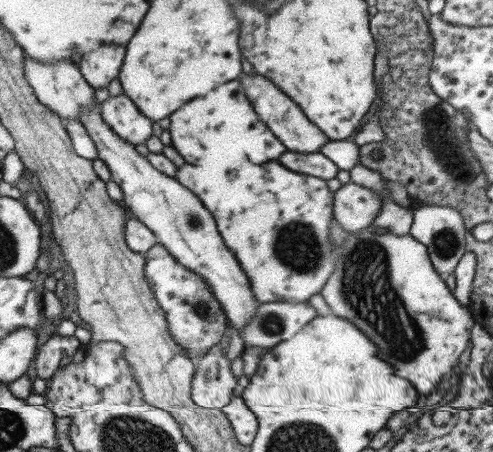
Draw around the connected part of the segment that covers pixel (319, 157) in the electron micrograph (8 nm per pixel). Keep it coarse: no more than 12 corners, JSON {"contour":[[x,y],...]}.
{"contour":[[287,150],[278,162],[288,170],[336,178],[338,166],[321,152]]}

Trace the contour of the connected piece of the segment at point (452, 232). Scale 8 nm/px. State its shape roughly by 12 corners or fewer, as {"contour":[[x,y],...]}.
{"contour":[[411,208],[410,236],[426,246],[445,279],[465,253],[462,213]]}

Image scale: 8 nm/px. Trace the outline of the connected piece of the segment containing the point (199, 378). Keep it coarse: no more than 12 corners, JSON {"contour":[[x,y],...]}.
{"contour":[[215,345],[198,363],[192,401],[222,409],[239,378]]}

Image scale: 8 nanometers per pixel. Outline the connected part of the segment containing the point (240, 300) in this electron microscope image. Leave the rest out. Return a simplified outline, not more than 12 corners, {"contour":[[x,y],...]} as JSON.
{"contour":[[78,120],[143,222],[240,333],[261,302],[212,213],[104,122]]}

